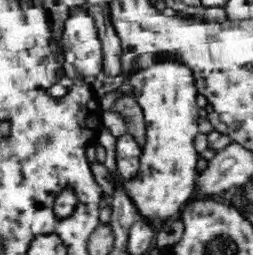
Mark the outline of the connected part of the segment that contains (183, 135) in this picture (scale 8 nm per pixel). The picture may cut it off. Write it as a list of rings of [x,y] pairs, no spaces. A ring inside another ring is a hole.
[[[160,54],[157,61],[145,71],[133,71],[128,75],[130,85],[136,92],[136,99],[142,107],[146,122],[146,145],[140,158],[140,168],[134,180],[127,182],[128,191],[140,209],[142,216],[152,217],[164,222],[178,211],[178,208],[188,199],[192,198],[193,184],[198,172],[198,150],[194,148],[194,140],[198,136],[198,94],[196,80],[189,64],[180,61],[178,57]]]

